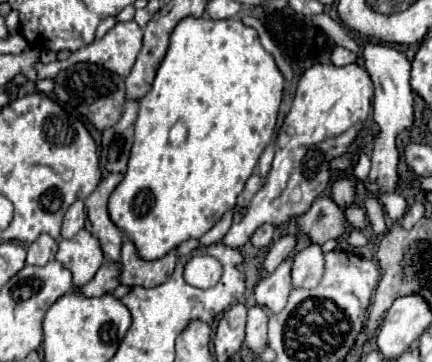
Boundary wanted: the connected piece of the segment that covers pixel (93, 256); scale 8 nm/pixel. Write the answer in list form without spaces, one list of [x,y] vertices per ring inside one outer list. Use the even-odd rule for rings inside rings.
[[[80,230],[72,240],[60,240],[58,246],[56,260],[72,272],[76,288],[88,284],[104,262],[100,242],[88,230]]]

